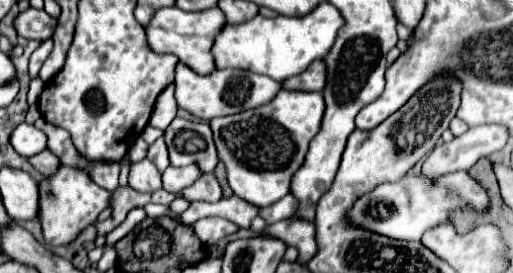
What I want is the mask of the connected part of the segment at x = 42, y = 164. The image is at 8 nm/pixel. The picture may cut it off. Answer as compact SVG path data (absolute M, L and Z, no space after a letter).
M43 150L41 154L29 156L27 160L29 160L29 164L31 164L35 170L39 170L41 174L53 174L53 172L57 170L57 166L59 166L59 158L57 158L55 154L51 154L49 150Z

